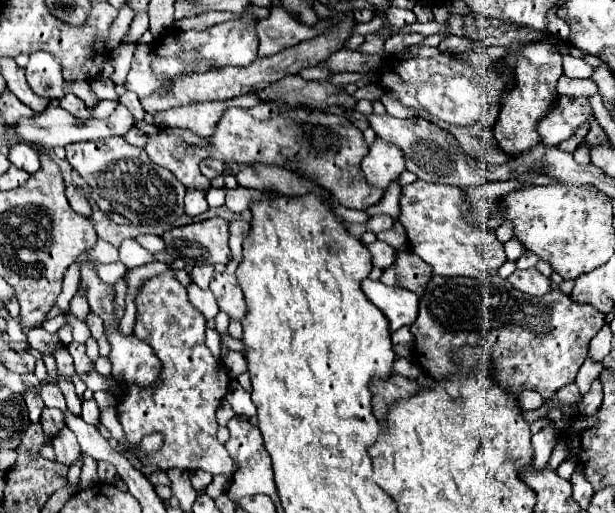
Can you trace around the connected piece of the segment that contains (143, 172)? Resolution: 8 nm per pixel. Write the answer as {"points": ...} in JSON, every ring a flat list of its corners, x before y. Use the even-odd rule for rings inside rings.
{"points":[[114,136,98,142,76,142,66,146,66,160,70,166,86,180,86,184,112,204,112,210,128,218,132,224,156,226,172,224,184,214,184,194,186,188,176,180,176,176,150,162,144,148,130,146,124,138]]}

